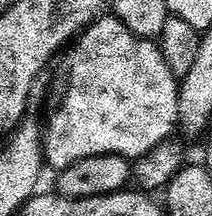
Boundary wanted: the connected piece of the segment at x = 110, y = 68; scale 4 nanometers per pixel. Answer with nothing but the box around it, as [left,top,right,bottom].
[43,17,181,173]

